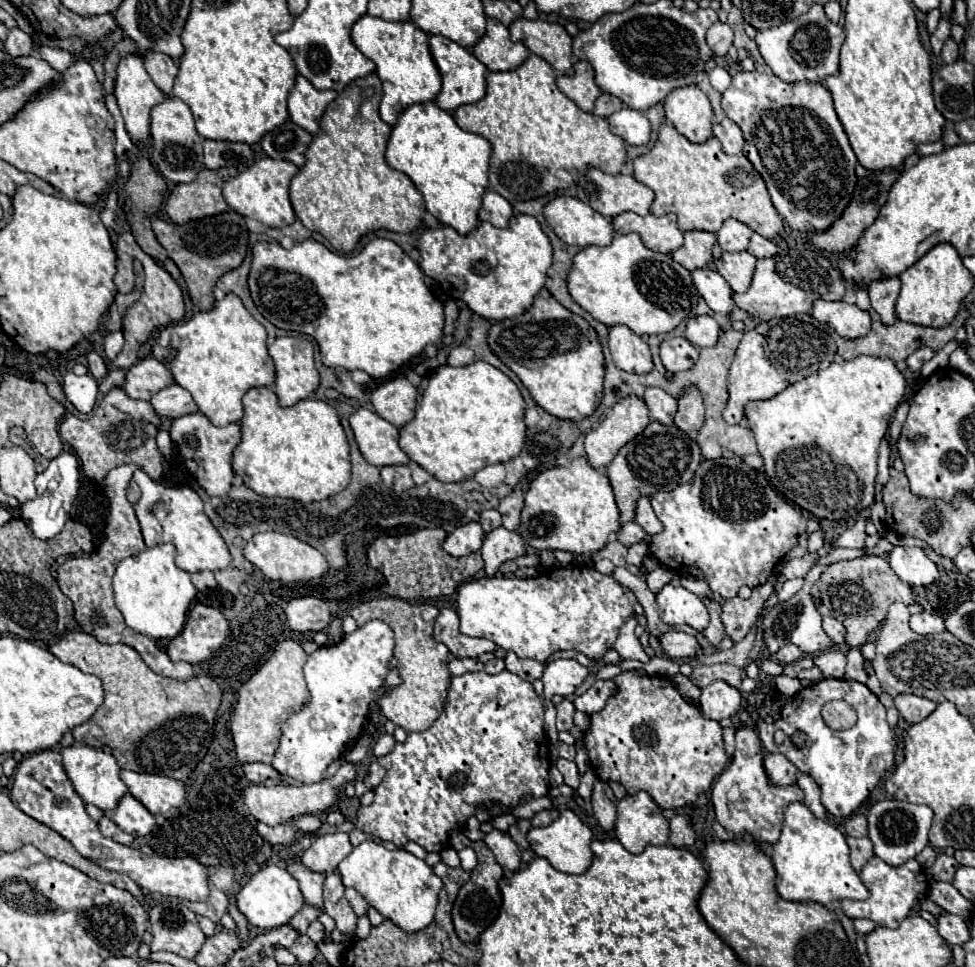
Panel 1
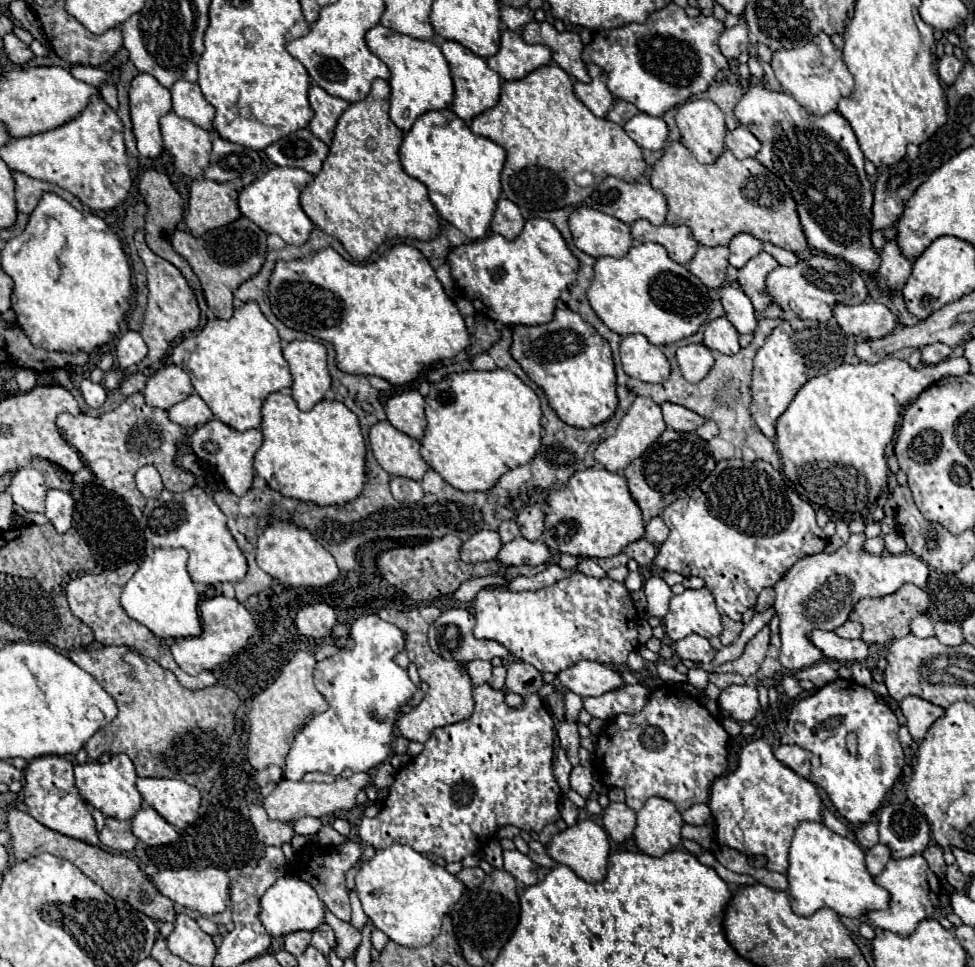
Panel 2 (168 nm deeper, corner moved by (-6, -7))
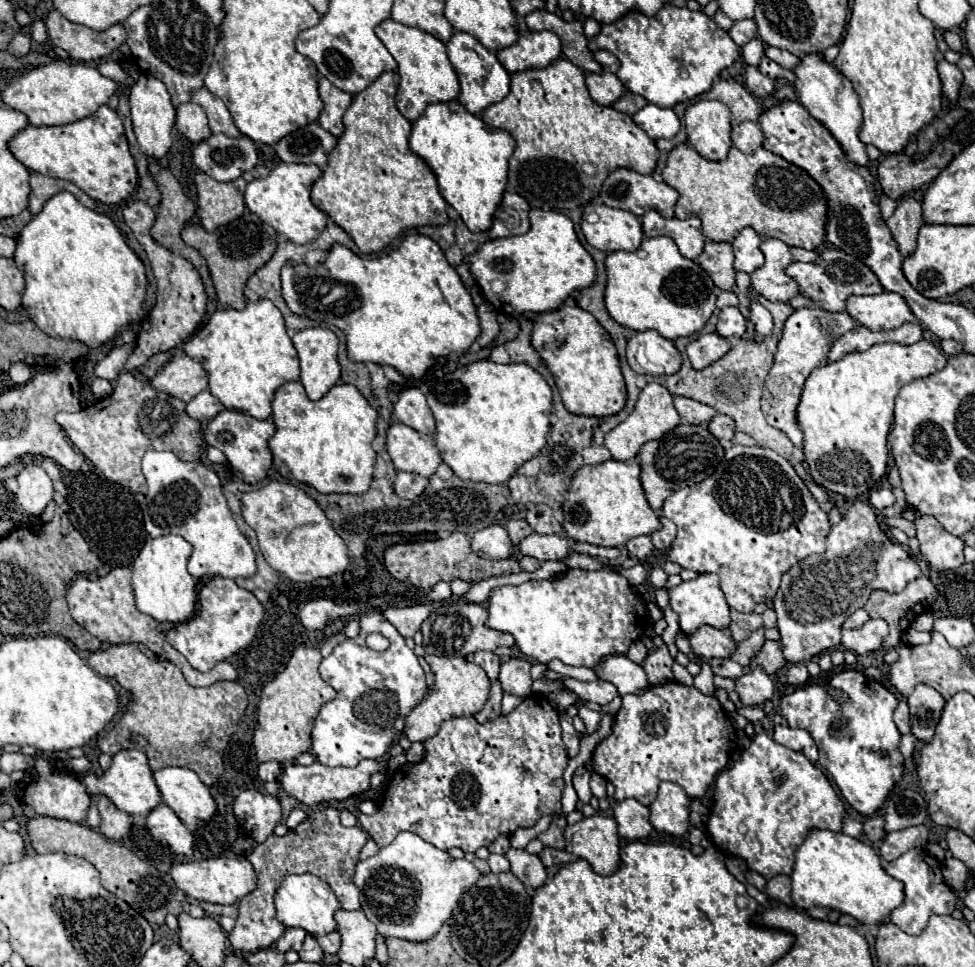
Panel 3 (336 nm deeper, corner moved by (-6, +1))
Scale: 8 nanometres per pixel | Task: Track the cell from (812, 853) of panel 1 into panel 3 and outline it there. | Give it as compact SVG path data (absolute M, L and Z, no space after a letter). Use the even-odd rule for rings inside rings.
M812 828L796 850L792 870L792 902L798 908L826 906L842 914L850 914L862 924L880 924L904 902L902 882L882 870L876 850L864 840L846 836L844 832Z

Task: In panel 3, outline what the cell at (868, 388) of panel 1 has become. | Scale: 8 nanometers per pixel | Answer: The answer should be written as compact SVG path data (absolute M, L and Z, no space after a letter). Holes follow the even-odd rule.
M920 340L912 346L902 344L876 344L866 352L852 352L842 360L818 366L810 372L808 380L804 382L804 392L800 396L800 404L796 408L796 422L804 434L804 462L806 472L828 492L836 492L846 496L846 490L864 486L864 492L870 490L884 474L888 462L888 446L886 438L890 426L894 422L894 398L900 388L916 378L930 376L946 366L944 352L934 346L932 342Z

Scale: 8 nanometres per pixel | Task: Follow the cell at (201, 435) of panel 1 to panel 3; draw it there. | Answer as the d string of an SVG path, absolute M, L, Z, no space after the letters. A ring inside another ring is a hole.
M224 410L208 422L208 426L204 430L204 440L208 446L214 446L224 452L236 478L240 478L246 484L258 484L266 478L266 472L272 466L272 456L268 452L266 442L274 434L274 430L276 428L274 428L272 420L256 420L256 418L236 412L236 410Z

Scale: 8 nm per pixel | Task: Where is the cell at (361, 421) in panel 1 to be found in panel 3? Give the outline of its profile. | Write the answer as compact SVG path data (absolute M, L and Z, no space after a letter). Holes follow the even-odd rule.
M394 420L386 432L386 450L396 470L414 472L424 478L430 478L442 462L430 436L420 434L398 420Z

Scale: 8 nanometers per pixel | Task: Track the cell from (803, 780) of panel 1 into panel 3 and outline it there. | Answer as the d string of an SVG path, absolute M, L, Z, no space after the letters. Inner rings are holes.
M844 818L842 832L852 836L852 838L862 838L862 824L858 820L854 820L854 818Z

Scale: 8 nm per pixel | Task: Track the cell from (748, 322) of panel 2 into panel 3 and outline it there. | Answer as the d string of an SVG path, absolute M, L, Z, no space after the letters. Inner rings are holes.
M758 300L750 302L750 318L748 320L754 324L754 330L760 336L770 336L770 332L772 332L772 316Z

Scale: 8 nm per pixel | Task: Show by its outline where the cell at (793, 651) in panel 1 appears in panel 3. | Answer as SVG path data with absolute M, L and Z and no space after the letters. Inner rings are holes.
M866 502L850 504L840 524L832 526L826 552L808 556L782 576L772 602L778 614L784 658L792 664L808 662L820 652L836 648L844 620L866 604L872 590L886 588L888 592L902 592L918 576L920 566L902 544L892 542L880 530L874 510Z

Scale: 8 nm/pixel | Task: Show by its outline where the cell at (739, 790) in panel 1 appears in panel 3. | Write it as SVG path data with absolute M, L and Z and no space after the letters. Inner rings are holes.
M760 732L742 752L738 762L720 772L714 782L714 808L708 820L708 834L714 844L748 862L748 868L766 880L792 872L794 852L812 828L842 830L844 804L824 772L802 754L776 744Z

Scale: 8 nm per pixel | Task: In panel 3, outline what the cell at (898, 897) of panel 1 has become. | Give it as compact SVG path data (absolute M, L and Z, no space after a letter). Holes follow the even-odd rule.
M912 848L884 868L892 878L904 884L904 904L888 914L888 920L906 934L920 934L932 914L952 914L956 908L954 892L942 878L942 868L936 858L930 858L922 848Z

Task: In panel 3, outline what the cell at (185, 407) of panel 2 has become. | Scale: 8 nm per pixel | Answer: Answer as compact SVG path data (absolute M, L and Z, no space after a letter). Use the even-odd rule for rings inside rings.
M208 390L200 392L198 396L194 396L188 404L186 404L186 412L188 416L192 416L194 420L212 420L216 414L220 414L224 410L224 406L220 404L220 400L216 400Z

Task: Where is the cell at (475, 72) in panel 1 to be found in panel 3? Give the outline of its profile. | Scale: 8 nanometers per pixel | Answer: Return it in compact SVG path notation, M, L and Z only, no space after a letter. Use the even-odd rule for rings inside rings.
M454 32L452 38L446 42L450 62L458 74L460 80L460 94L458 102L464 104L464 108L472 114L480 114L484 108L488 108L494 102L500 102L510 92L510 76L504 70L504 66L498 62L494 52L488 52L474 36L466 32Z

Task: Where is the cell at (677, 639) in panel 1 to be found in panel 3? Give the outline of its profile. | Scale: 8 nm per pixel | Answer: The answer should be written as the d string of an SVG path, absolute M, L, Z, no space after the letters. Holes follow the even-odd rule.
M700 626L690 638L690 648L700 658L728 658L736 650L736 642L724 630Z

